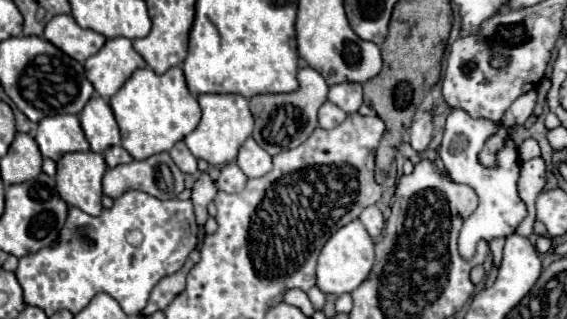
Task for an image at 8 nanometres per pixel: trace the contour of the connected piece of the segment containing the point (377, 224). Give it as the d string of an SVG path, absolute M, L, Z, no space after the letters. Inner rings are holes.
M371 205L371 207L363 209L363 213L361 213L359 219L363 221L363 225L365 225L365 229L367 229L367 233L369 233L371 237L381 235L385 221L383 221L383 215L381 215L381 211L379 211L377 205Z

